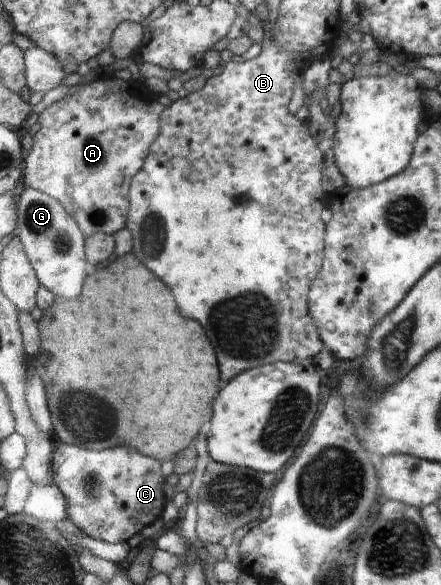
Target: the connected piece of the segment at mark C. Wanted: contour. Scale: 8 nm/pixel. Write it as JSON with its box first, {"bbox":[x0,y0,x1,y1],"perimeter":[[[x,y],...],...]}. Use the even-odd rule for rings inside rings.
{"bbox":[52,442,171,543],"perimeter":[[[63,442],[57,443],[52,462],[55,484],[67,497],[71,521],[92,538],[110,543],[128,542],[136,534],[141,534],[144,528],[152,526],[159,519],[164,519],[171,498],[167,490],[169,486],[167,477],[161,473],[163,463],[158,458],[140,454],[140,450],[130,446],[98,452]]]}

